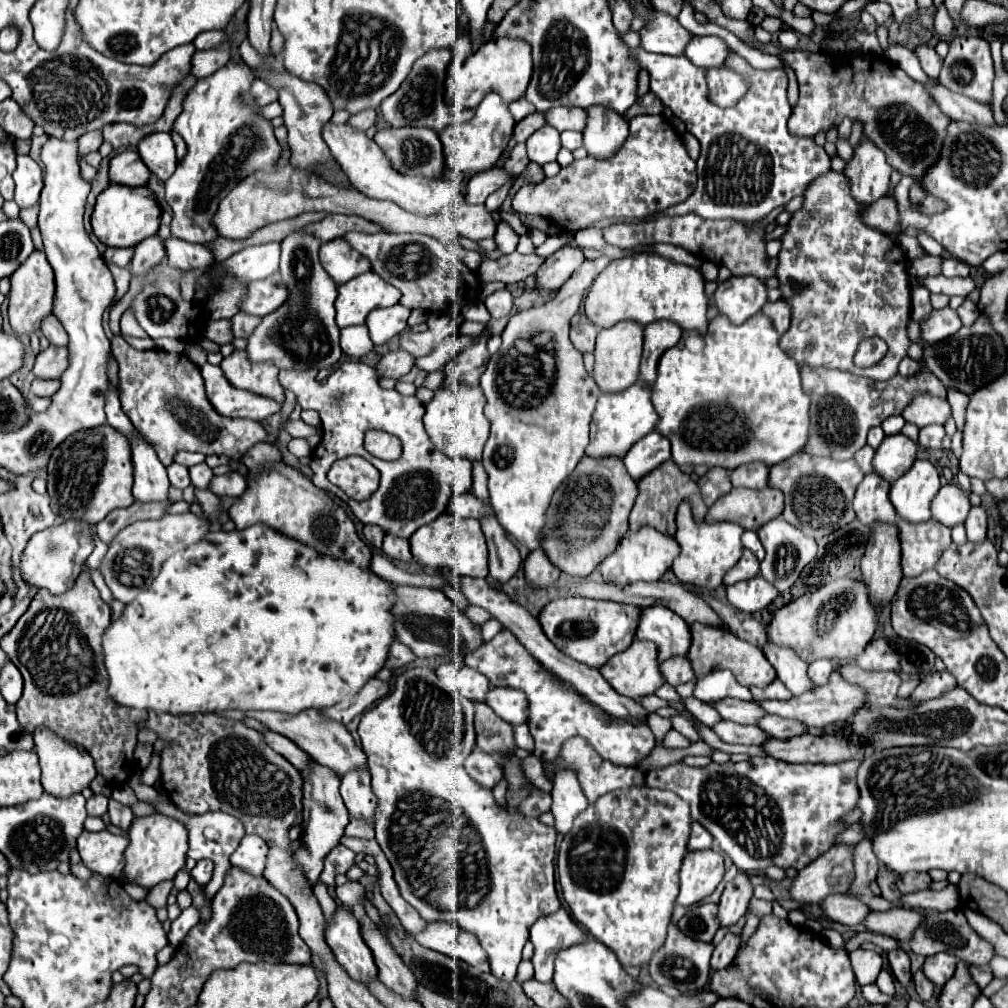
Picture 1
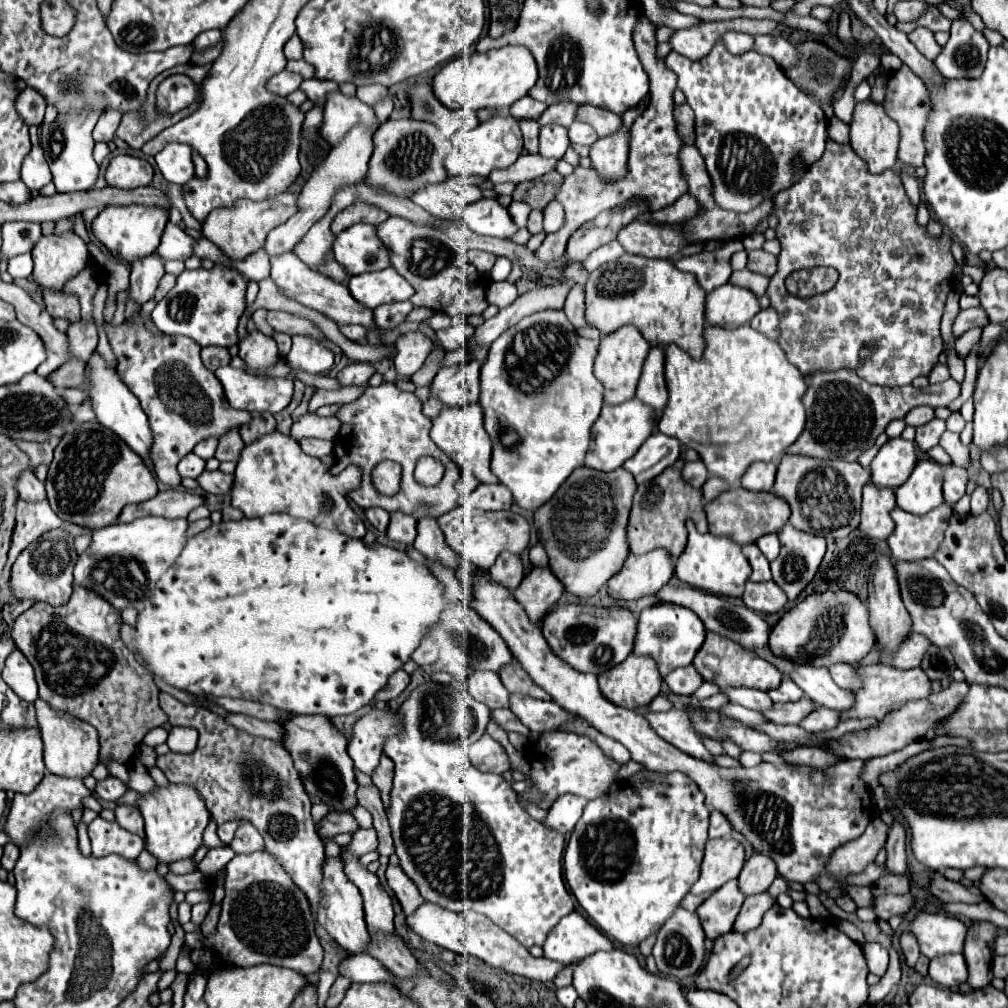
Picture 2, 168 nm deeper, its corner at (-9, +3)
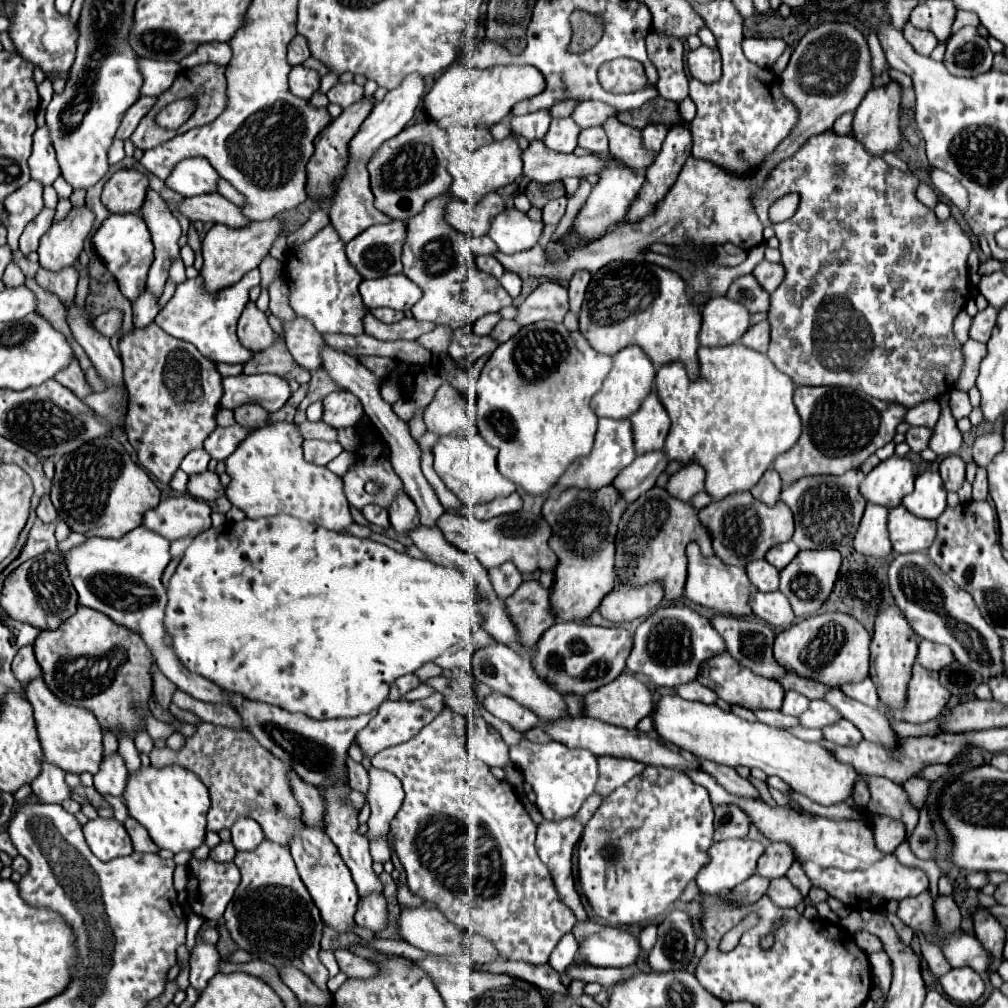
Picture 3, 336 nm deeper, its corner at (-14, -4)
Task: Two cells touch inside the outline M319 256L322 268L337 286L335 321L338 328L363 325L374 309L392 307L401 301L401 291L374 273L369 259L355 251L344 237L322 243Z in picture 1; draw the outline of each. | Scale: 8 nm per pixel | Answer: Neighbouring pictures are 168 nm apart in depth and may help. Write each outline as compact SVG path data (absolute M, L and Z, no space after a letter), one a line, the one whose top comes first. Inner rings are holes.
M344 237L322 243L319 256L322 268L336 286L372 269L369 259L355 251Z
M370 270L354 279L350 279L347 283L337 286L337 299L335 301L335 321L338 328L357 326L365 324L366 316L374 309L392 307L401 301L401 291L387 283Z

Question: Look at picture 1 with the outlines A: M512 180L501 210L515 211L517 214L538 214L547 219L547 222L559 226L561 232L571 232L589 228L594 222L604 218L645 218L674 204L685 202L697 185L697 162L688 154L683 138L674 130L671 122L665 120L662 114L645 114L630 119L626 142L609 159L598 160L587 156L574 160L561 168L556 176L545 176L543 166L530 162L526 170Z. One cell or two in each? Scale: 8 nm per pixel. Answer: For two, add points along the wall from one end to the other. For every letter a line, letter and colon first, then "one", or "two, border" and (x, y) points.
A: two, border (545, 176), (539, 182), (524, 184), (513, 195), (510, 205), (514, 210)

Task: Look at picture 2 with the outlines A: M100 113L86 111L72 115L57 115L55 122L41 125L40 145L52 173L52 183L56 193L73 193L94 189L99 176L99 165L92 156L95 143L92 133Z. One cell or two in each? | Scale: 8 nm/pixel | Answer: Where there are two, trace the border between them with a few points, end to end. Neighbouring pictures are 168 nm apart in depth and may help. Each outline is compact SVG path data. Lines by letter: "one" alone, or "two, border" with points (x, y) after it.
A: one

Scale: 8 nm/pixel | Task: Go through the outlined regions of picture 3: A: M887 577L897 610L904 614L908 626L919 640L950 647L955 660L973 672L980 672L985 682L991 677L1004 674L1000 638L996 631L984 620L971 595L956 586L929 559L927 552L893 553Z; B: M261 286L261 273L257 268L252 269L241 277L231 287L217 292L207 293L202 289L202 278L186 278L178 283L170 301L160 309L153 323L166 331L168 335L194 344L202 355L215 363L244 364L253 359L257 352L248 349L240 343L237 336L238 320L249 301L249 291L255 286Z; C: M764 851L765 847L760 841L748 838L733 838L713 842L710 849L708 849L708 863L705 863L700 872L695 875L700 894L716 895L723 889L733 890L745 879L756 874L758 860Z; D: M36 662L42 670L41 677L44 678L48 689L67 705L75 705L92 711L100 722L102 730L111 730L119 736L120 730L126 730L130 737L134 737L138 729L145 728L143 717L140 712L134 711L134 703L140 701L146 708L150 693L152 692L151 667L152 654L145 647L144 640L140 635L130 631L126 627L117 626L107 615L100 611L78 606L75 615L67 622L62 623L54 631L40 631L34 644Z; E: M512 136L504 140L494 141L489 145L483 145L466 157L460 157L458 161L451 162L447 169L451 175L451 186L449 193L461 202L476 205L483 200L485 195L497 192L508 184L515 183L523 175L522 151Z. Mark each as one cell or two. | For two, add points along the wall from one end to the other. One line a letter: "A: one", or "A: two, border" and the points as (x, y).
A: one
B: one
C: one
D: one
E: one

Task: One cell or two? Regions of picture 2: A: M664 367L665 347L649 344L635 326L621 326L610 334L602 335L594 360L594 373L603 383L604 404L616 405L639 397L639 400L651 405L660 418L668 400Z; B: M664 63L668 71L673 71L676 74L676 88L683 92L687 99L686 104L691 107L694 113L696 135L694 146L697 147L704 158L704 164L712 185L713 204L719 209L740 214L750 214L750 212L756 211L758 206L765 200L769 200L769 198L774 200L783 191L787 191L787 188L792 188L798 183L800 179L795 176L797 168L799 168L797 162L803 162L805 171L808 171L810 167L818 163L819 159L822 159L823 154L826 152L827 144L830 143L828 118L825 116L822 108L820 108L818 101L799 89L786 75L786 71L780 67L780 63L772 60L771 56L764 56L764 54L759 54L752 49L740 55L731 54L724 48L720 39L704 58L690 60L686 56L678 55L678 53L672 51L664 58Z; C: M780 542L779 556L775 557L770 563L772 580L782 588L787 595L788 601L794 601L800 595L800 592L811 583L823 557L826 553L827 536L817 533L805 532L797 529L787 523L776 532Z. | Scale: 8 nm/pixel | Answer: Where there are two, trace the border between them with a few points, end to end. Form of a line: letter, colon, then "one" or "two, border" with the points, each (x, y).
A: two, border (652, 345), (642, 364), (634, 393), (635, 396)
B: one
C: one

